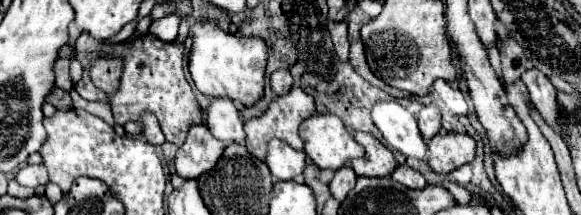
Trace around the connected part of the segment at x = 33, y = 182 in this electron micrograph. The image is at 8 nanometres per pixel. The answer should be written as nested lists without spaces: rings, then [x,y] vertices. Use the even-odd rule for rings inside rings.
[[[26,164],[20,168],[20,172],[16,174],[16,180],[22,186],[30,186],[36,188],[40,184],[48,184],[48,170],[44,164]]]

